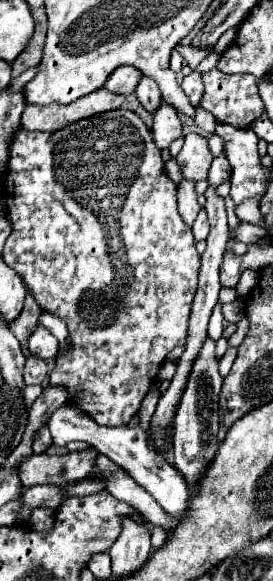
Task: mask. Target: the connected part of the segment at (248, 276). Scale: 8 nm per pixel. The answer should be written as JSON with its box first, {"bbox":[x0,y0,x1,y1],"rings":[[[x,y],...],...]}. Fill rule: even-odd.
{"bbox":[237,270,257,298],"rings":[[[245,270],[243,272],[243,276],[241,276],[241,280],[237,282],[237,292],[239,292],[239,298],[243,296],[243,294],[247,294],[249,290],[253,290],[255,286],[257,286],[257,272],[253,272],[253,270]]]}

